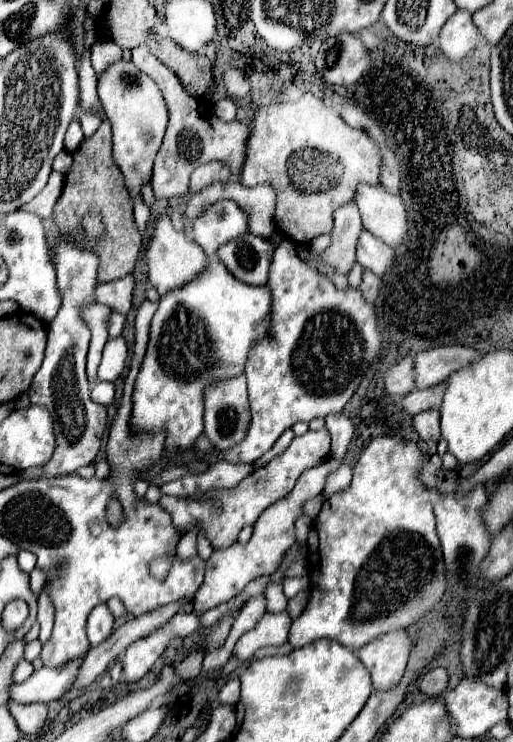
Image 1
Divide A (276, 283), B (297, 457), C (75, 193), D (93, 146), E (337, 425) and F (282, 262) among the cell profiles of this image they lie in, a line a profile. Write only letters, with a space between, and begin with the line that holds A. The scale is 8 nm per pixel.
A F
B
C D
E

